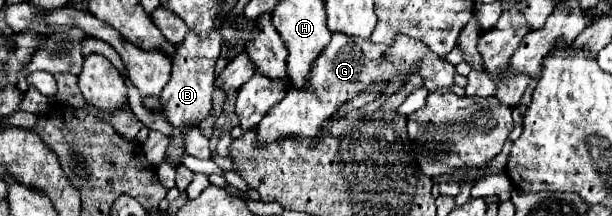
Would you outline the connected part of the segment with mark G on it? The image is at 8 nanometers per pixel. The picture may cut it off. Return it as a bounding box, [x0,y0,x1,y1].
[257,34,455,146]

